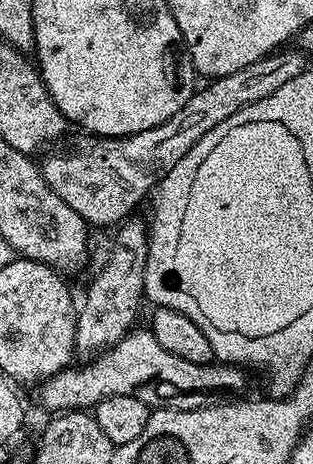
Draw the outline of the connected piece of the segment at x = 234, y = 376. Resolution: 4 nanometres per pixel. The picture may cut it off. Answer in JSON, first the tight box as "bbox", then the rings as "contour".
{"bbox":[39,328,247,411],"contour":[[[134,328],[128,332],[125,337],[119,339],[117,343],[106,349],[104,352],[98,352],[96,356],[89,361],[86,365],[76,367],[70,367],[67,369],[61,369],[55,376],[47,378],[45,381],[40,382],[39,390],[41,389],[41,405],[45,409],[53,409],[52,411],[89,411],[93,406],[100,403],[103,399],[107,399],[111,395],[131,395],[131,399],[139,399],[139,403],[148,405],[150,410],[154,409],[204,409],[207,405],[214,404],[215,397],[212,397],[212,393],[229,393],[225,395],[241,395],[245,389],[245,376],[247,376],[244,368],[227,365],[224,363],[210,363],[204,365],[203,363],[191,363],[188,359],[179,359],[179,355],[171,355],[171,351],[166,351],[165,348],[159,343],[159,339],[155,339],[155,335],[148,328],[139,329]]]}

